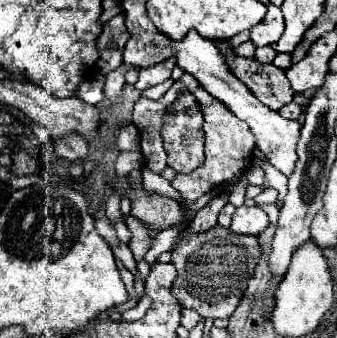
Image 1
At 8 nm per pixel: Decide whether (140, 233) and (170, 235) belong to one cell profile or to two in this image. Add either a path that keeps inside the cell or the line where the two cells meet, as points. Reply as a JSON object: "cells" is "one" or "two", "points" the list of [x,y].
{"cells":"two","points":[[144,259],[145,255],[151,250],[151,247],[155,242],[155,231]]}

